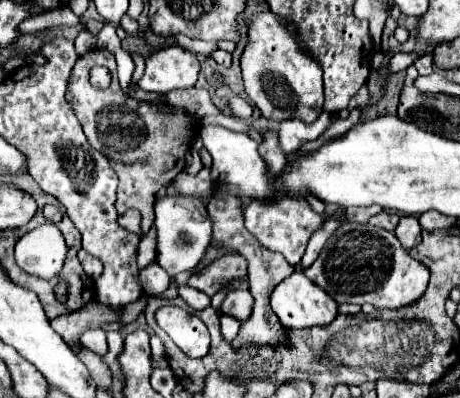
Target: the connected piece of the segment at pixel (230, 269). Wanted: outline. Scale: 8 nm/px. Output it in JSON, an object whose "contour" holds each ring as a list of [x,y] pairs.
{"contour":[[[229,253],[205,265],[197,273],[193,273],[189,277],[189,287],[205,291],[207,295],[213,295],[229,279],[245,277],[245,275],[247,275],[247,261],[243,259],[243,255]]]}

